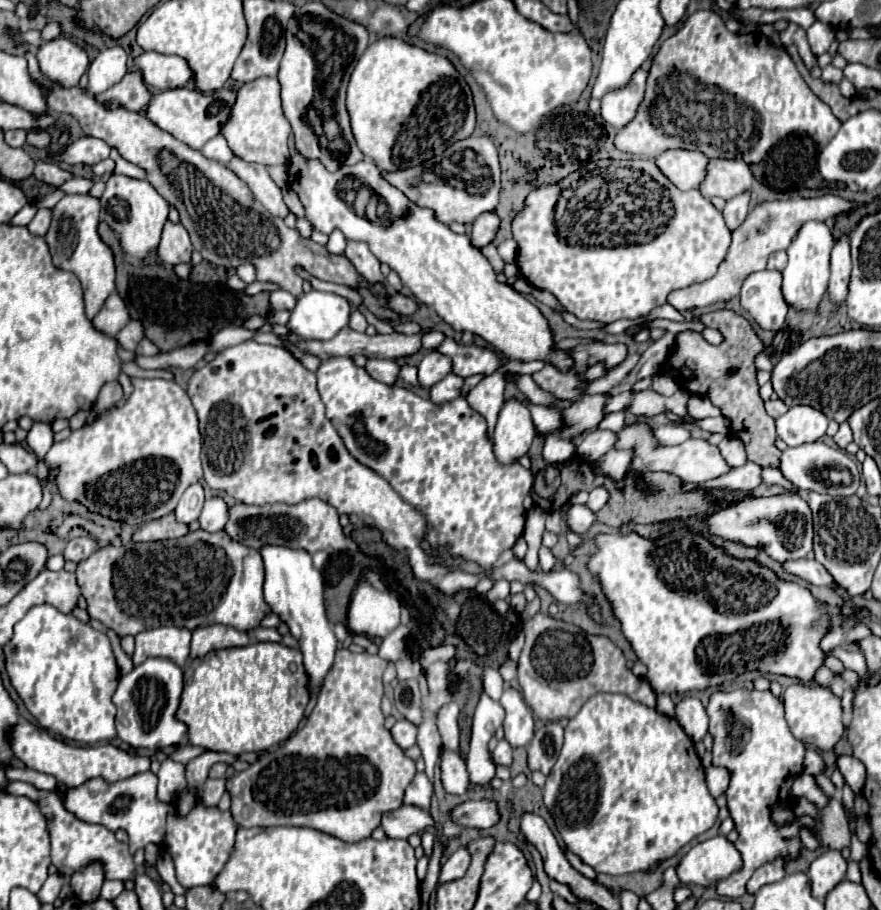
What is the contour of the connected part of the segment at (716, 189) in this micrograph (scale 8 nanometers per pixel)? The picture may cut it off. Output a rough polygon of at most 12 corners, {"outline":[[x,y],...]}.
{"outline":[[710,158],[698,190],[730,200],[750,190],[744,160]]}

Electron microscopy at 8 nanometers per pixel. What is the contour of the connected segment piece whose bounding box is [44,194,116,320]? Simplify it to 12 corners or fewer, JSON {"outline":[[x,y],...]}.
{"outline":[[66,194],[46,244],[78,276],[92,320],[114,292],[114,258],[98,236],[100,200]]}

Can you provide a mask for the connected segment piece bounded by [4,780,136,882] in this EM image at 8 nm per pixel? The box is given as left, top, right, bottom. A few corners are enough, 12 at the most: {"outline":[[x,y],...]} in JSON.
{"outline":[[26,782],[4,792],[40,802],[62,876],[100,860],[108,880],[136,876],[128,844]]}

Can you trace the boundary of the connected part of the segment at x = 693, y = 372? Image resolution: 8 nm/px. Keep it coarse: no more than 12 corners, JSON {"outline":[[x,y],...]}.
{"outline":[[680,332],[664,372],[708,396],[732,422],[748,458],[778,466],[774,418],[758,396],[754,356],[744,332],[712,346]]}

